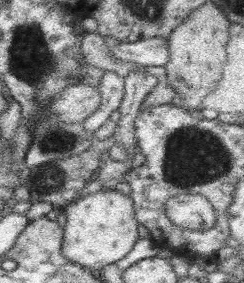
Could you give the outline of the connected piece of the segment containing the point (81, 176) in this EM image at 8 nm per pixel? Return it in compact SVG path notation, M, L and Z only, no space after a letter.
M114 135L108 138L97 140L90 143L90 146L79 155L59 159L49 163L43 163L37 167L29 168L29 174L25 180L25 187L29 191L28 202L31 204L45 200L47 203L54 204L55 207L70 204L83 195L83 187L91 177L95 177L99 156L114 144Z

